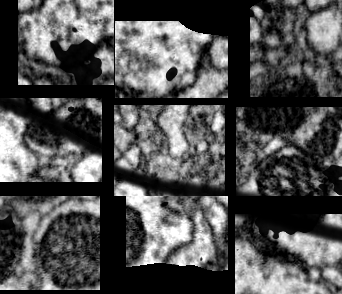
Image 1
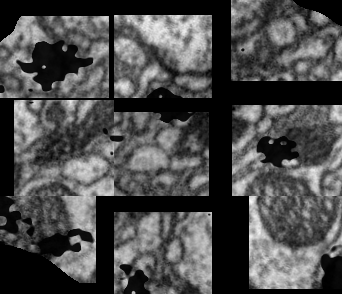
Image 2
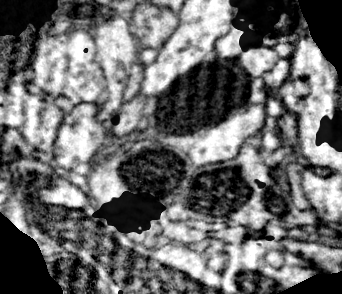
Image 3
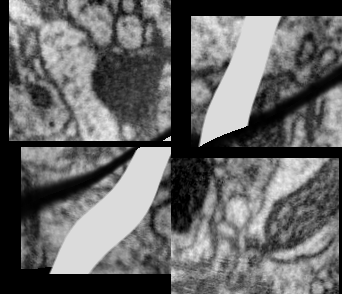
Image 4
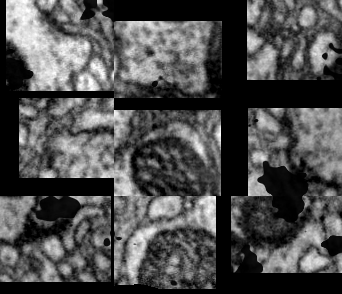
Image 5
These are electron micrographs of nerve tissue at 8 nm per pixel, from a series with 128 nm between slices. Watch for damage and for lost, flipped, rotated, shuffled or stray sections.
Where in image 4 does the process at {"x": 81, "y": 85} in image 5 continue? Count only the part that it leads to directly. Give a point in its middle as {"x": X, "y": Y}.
{"x": 167, "y": 220}

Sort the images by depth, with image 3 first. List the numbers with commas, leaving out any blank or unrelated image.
3, 4, 1, 2, 5

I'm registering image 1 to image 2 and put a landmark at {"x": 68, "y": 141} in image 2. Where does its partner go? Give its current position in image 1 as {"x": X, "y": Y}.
{"x": 55, "y": 153}

